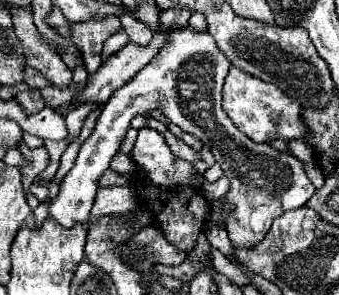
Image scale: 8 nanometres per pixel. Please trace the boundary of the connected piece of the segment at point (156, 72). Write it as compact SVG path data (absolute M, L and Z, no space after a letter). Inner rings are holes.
M189 26L169 34L167 46L159 50L157 58L149 62L133 80L113 92L103 104L93 134L83 142L75 166L61 182L57 198L49 206L49 214L71 228L75 222L87 222L97 194L97 182L109 168L113 156L121 150L121 142L131 128L131 120L139 114L159 110L171 124L183 132L199 138L215 156L225 176L231 180L229 192L211 202L213 216L225 222L229 240L235 246L253 246L267 234L271 222L283 212L301 208L315 192L315 186L305 174L303 162L269 144L259 144L247 138L221 110L221 88L229 70L229 60L217 50L213 38L203 32L197 34ZM223 204L233 204L231 212L223 212Z

